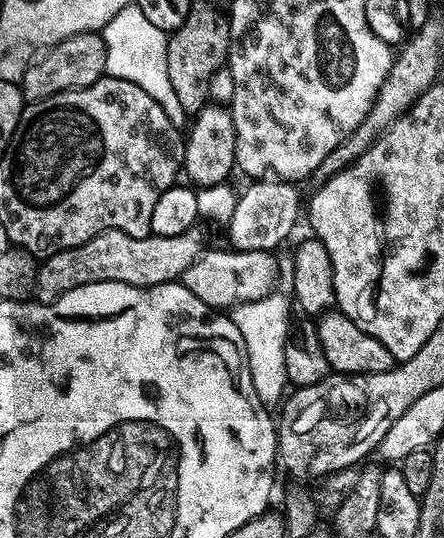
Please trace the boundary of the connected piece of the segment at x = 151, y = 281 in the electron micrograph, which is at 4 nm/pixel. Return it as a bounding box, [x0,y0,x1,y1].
[35,227,203,305]

